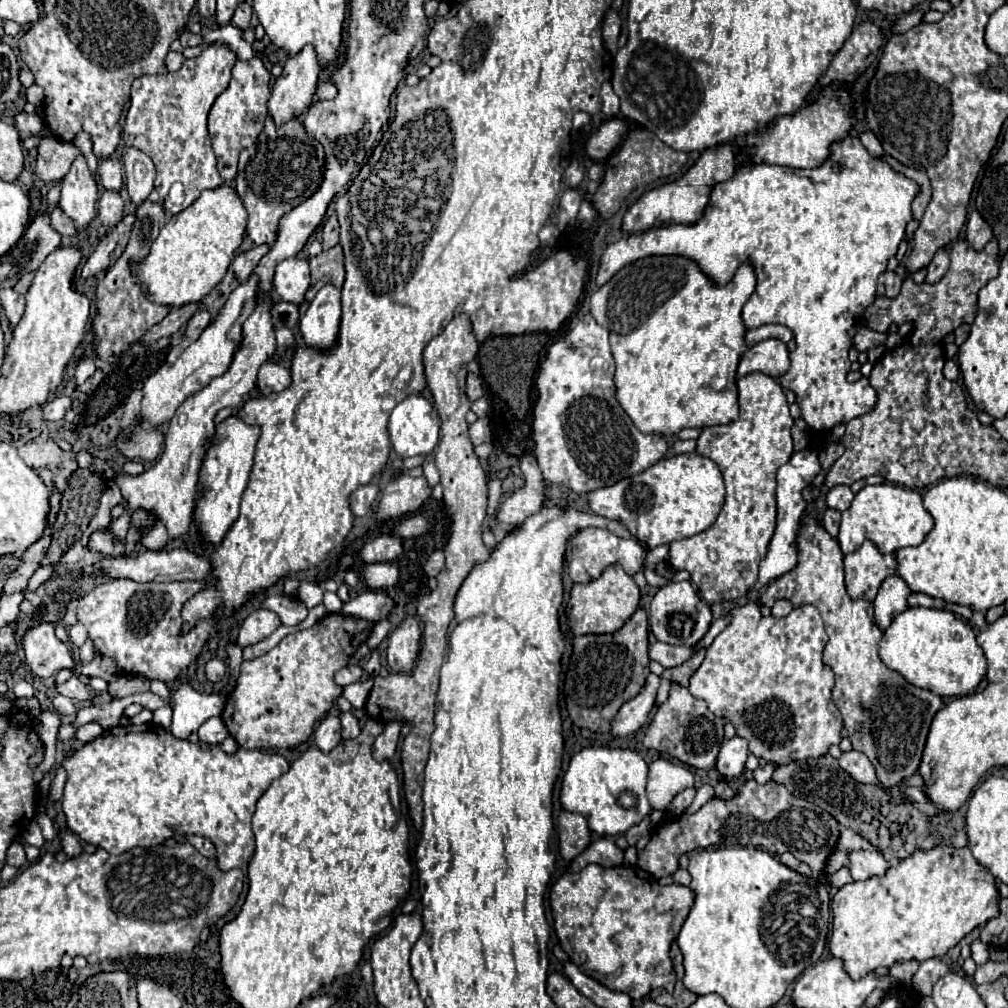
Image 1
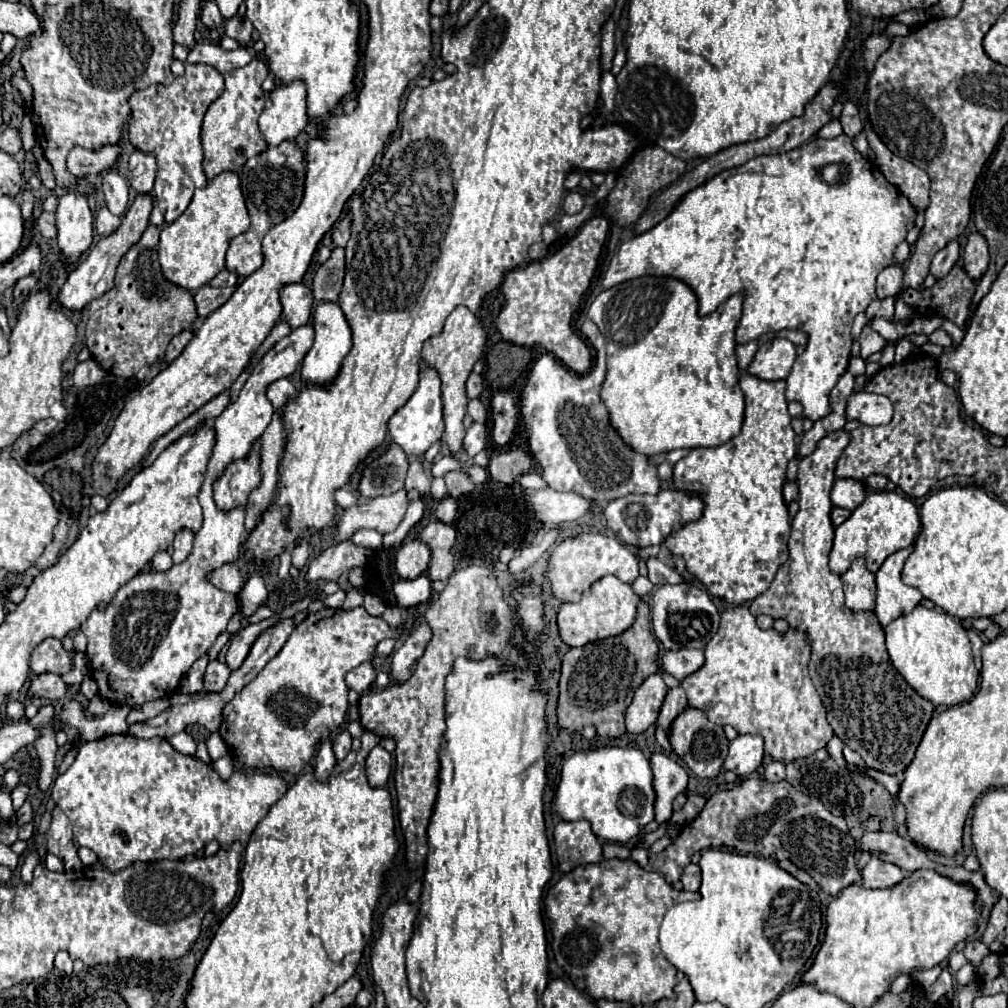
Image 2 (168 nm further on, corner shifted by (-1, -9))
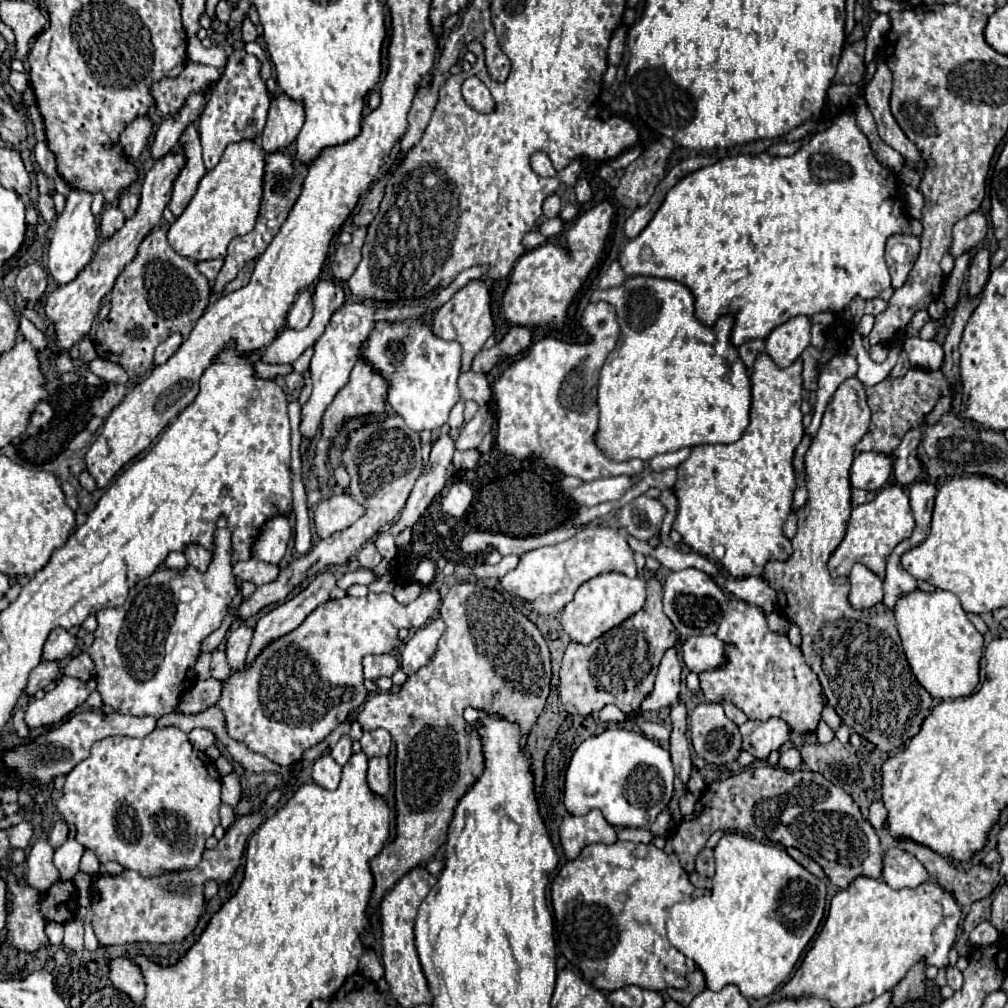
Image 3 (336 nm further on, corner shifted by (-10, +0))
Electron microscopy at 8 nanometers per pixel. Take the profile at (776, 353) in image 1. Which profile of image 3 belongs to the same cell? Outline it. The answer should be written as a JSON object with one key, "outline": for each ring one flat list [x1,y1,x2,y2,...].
{"outline":[[796,316,770,332,766,352,778,368,788,368,810,344,810,322,806,316]]}

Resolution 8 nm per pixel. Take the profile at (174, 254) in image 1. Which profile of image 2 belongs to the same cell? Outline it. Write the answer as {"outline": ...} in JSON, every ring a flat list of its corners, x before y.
{"outline":[[223,171,207,183,207,187,197,189,185,213,161,229,159,239,159,263,165,277,189,291,199,289,209,283,221,269,225,269,225,251,229,241,249,229,249,215,245,199,241,193,241,181,237,173]]}

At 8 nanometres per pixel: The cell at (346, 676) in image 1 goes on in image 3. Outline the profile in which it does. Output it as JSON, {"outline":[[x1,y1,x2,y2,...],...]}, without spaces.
{"outline":[[378,654,378,656,364,656,364,678,376,680,378,676,392,676,398,670,398,660,390,654]]}

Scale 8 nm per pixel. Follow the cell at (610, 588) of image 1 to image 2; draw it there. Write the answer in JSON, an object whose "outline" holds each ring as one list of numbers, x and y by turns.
{"outline":[[607,575,591,585,577,603,565,603,561,605,557,613,557,625,559,625,559,637,569,647,583,647,591,641,613,637,629,629,635,621,635,609,637,609,639,597,633,593,629,583,619,581,613,575]]}

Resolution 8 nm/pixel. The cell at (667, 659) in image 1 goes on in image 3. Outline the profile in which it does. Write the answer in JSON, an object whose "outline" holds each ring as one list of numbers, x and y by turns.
{"outline":[[692,636,682,644,682,658,690,672,714,670,724,662,724,642,716,636]]}

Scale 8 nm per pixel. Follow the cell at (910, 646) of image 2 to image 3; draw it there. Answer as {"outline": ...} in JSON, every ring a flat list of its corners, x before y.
{"outline":[[916,590,900,598,894,608,894,616,898,624,898,634,902,638,904,654,910,662,916,680,934,698,940,700,970,696,980,680,978,672,984,638,968,620,956,594,946,590]]}

